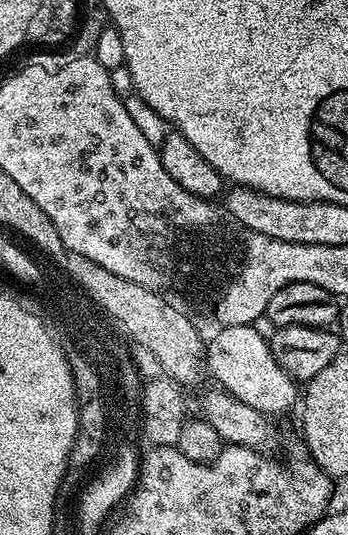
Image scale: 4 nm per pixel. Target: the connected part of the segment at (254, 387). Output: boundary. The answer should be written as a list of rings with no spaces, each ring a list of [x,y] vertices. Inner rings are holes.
[[[221,326],[218,334],[208,339],[205,348],[205,365],[218,387],[231,396],[251,404],[261,414],[285,414],[299,402],[299,386],[279,365],[266,338],[259,336],[251,326]]]

